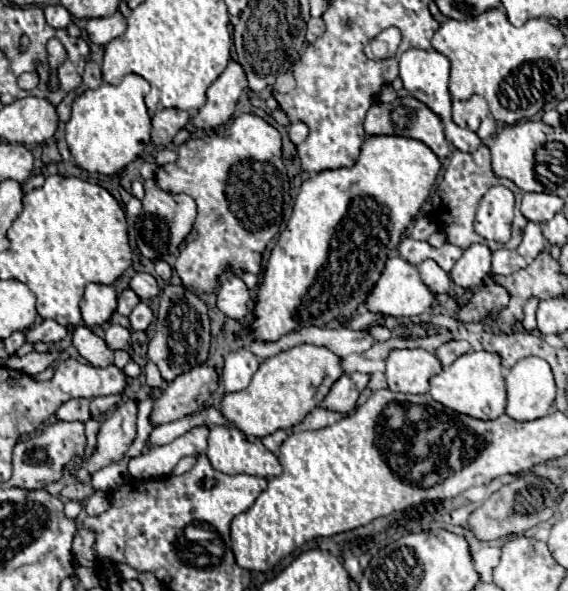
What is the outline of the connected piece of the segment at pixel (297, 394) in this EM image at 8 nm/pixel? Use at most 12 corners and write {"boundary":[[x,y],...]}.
{"boundary":[[311,343],[265,359],[221,413],[249,439],[321,405],[341,357]]}

